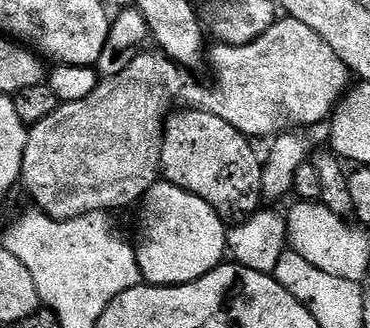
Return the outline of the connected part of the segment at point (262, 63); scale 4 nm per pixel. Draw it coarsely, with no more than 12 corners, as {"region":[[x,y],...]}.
{"region":[[287,16],[210,54],[139,52],[29,127],[20,186],[63,222],[141,203],[172,110],[251,140],[329,119],[352,78]]}

